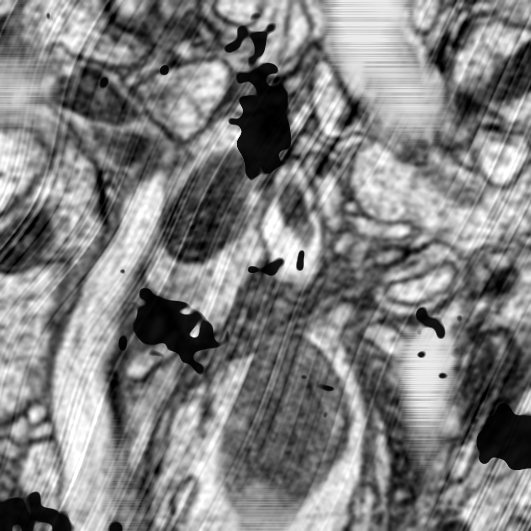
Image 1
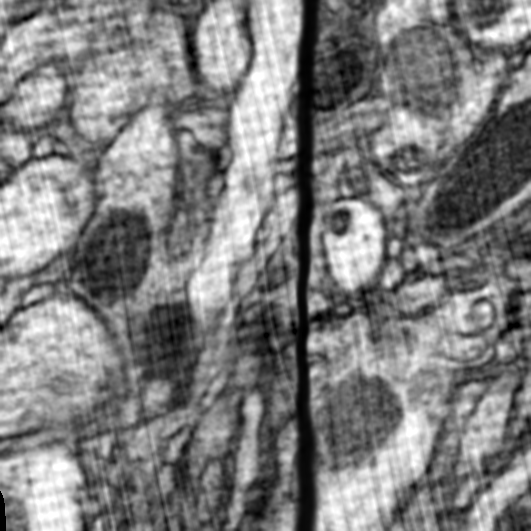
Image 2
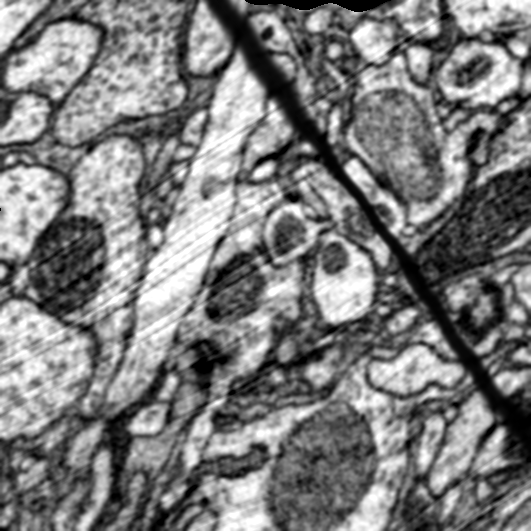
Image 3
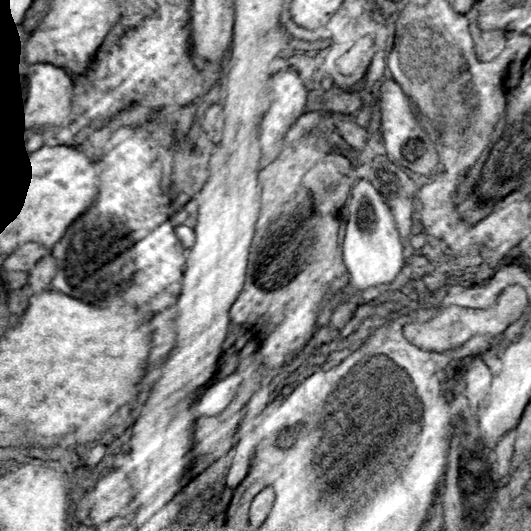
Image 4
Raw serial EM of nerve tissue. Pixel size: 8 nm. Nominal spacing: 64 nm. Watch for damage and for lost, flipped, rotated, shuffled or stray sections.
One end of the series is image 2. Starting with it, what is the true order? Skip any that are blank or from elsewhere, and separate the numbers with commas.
2, 3, 4, 1

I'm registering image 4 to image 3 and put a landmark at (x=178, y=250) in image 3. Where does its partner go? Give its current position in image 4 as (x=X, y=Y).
(x=214, y=245)

